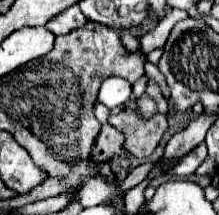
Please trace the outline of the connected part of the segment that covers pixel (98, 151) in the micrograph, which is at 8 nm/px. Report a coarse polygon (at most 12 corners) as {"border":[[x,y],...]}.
{"border":[[104,124],[92,146],[92,162],[124,158],[124,136]]}

